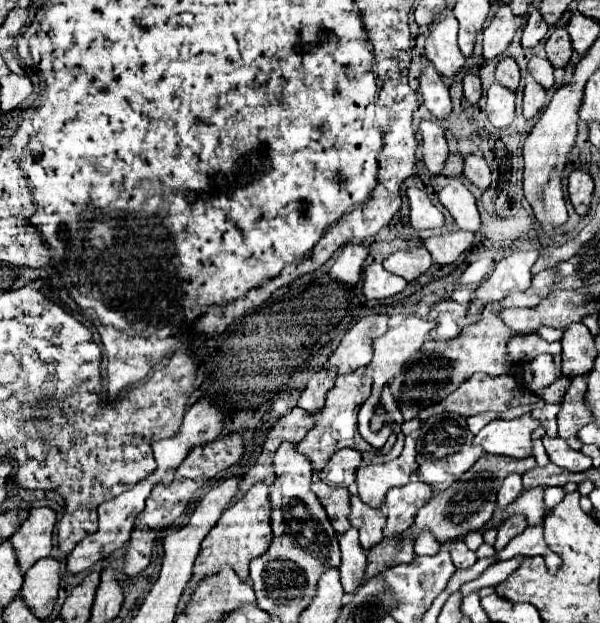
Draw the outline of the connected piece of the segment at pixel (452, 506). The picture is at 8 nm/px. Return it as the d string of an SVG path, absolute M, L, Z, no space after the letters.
M484 453L456 483L452 483L452 487L434 495L418 511L414 525L406 531L406 535L416 537L416 527L432 527L432 531L436 531L436 539L444 541L444 539L450 539L452 535L460 535L460 531L468 531L468 527L480 527L480 525L488 523L488 519L492 517L492 511L494 511L496 491L504 479L504 475L508 475L512 471L524 473L532 467L536 467L534 455L530 455L526 459L512 459L512 457L504 457L504 455L490 455L490 453L486 455Z

